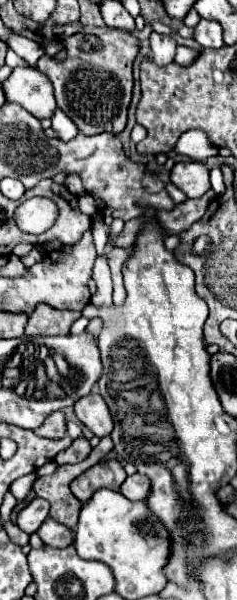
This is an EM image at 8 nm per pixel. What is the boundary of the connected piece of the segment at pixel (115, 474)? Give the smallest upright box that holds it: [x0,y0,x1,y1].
[71,459,127,503]

